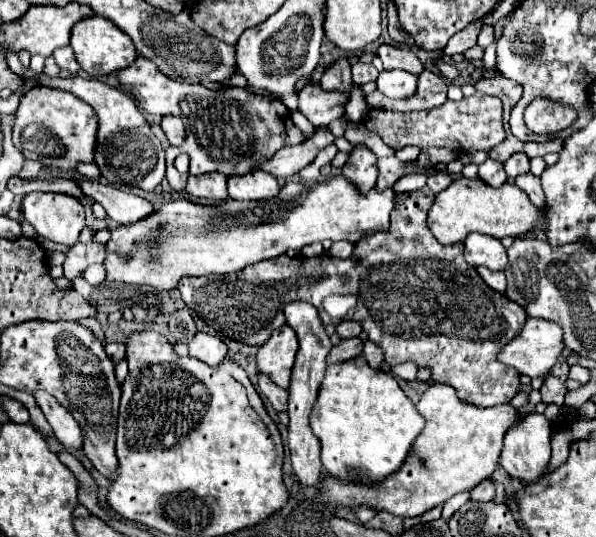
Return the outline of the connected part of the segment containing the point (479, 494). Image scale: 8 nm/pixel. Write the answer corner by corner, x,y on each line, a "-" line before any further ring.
481,481
477,487
473,487
471,491
471,501
491,501
495,497
495,487
493,481

